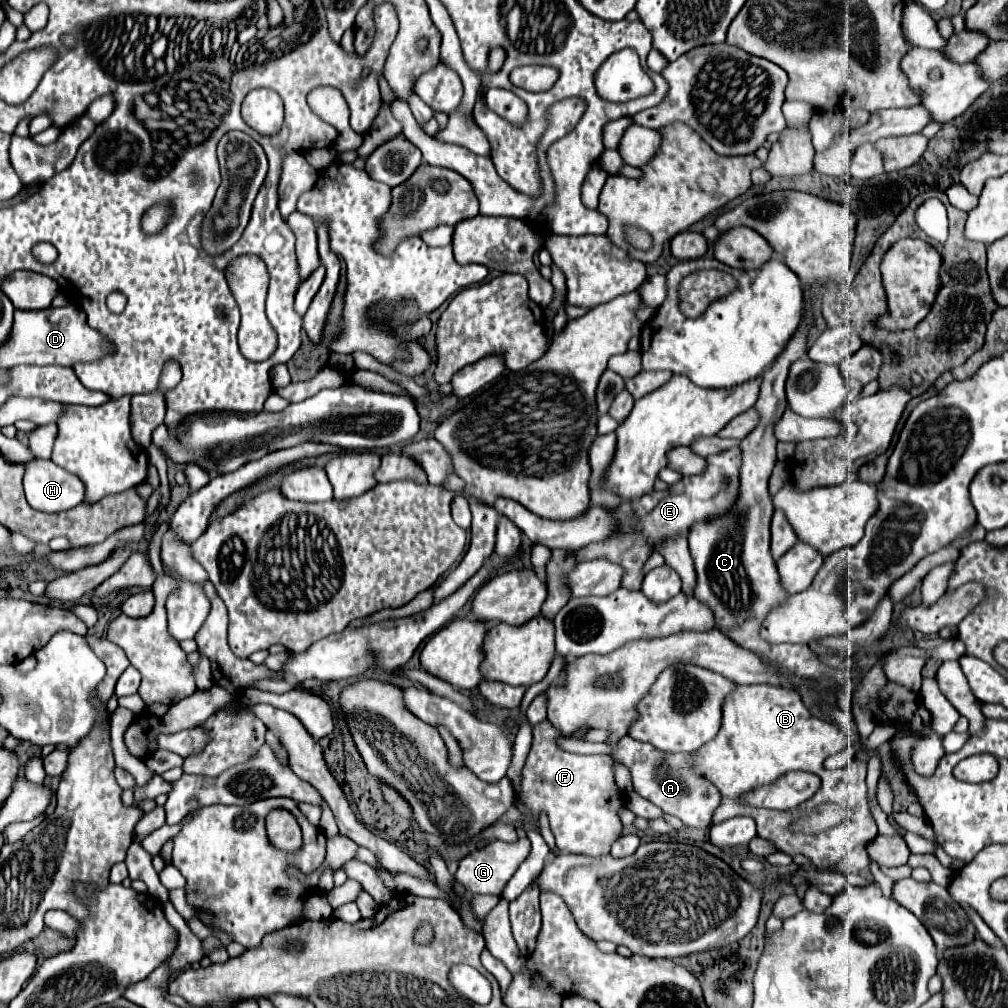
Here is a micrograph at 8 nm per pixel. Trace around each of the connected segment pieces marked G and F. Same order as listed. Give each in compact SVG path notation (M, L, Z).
M527 837L517 839L513 843L491 841L485 847L475 849L467 857L461 859L457 873L455 873L455 881L459 881L459 885L463 885L463 889L467 889L467 893L481 893L481 895L497 895L499 897L499 893L503 893L503 885L507 885L507 881L513 877L517 867L529 855L529 851L531 851L531 845L529 845Z
M543 721L533 727L533 747L523 767L521 795L525 805L533 811L535 821L539 811L549 815L551 831L561 853L607 855L615 839L621 837L621 821L617 811L623 805L621 791L613 779L613 761L609 755L575 755L559 749L555 739L561 733Z

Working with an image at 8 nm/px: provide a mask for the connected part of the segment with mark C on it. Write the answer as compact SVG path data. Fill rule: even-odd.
M803 315L803 325L799 325L799 333L787 341L787 349L783 355L775 359L775 365L763 373L763 385L759 399L755 403L755 411L759 413L759 425L747 435L747 439L741 441L741 467L739 467L739 501L737 509L731 509L727 517L719 517L719 521L699 521L695 529L691 529L689 535L689 551L695 563L697 573L697 585L695 585L695 597L707 603L715 619L721 627L721 631L739 643L741 647L759 653L765 661L773 663L781 671L791 671L801 677L823 677L833 675L839 683L847 681L847 671L831 671L819 659L811 653L807 645L769 645L759 637L759 625L767 617L769 609L781 605L787 599L787 593L783 591L777 575L777 565L769 551L769 525L773 515L773 501L767 489L769 475L775 465L775 435L773 427L781 419L783 411L787 409L787 397L785 397L785 379L789 373L789 365L807 353L807 339L811 331L811 315Z

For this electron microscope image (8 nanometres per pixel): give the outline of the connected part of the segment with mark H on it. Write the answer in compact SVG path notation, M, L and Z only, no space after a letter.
M33 459L25 463L23 487L29 505L45 513L67 511L79 505L85 497L81 479L49 459Z

